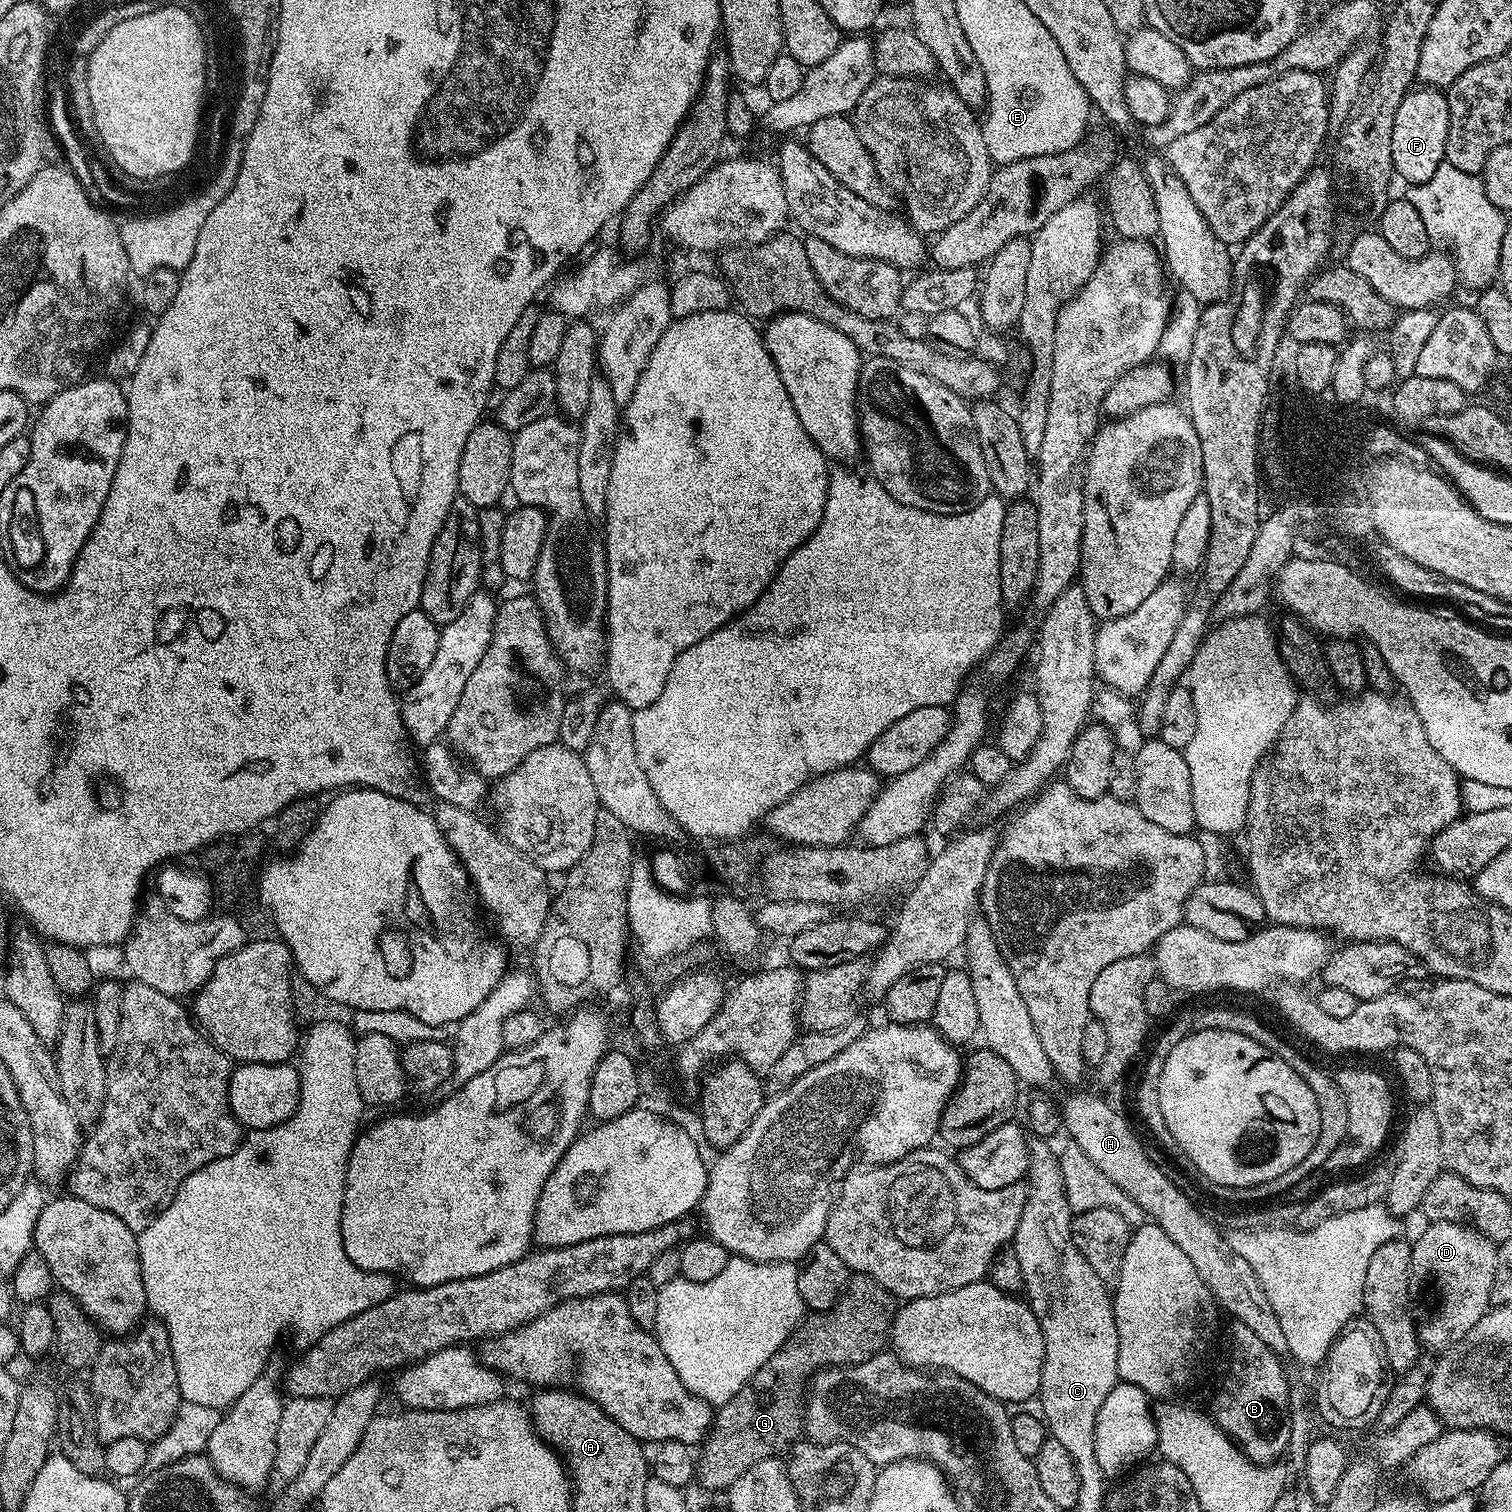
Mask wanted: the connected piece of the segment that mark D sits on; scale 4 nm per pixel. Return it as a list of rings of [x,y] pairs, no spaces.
[[[1437,1220],[1427,1227],[1412,1244],[1412,1266],[1417,1273],[1425,1272],[1432,1276],[1440,1291],[1440,1305],[1436,1308],[1436,1317],[1429,1324],[1419,1325],[1418,1339],[1425,1349],[1433,1348],[1436,1354],[1440,1354],[1466,1338],[1466,1334],[1470,1334],[1470,1330],[1474,1330],[1488,1309],[1493,1307],[1497,1245],[1466,1224]]]

